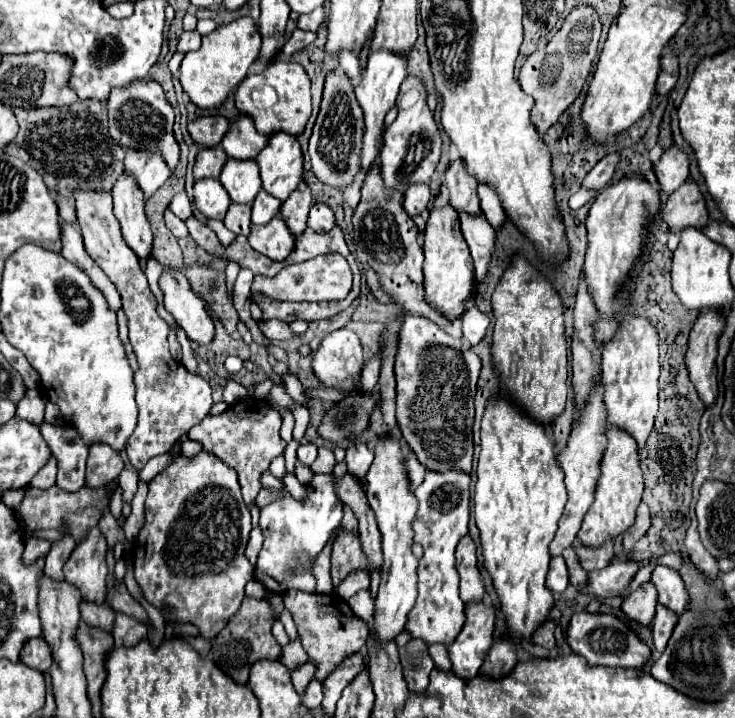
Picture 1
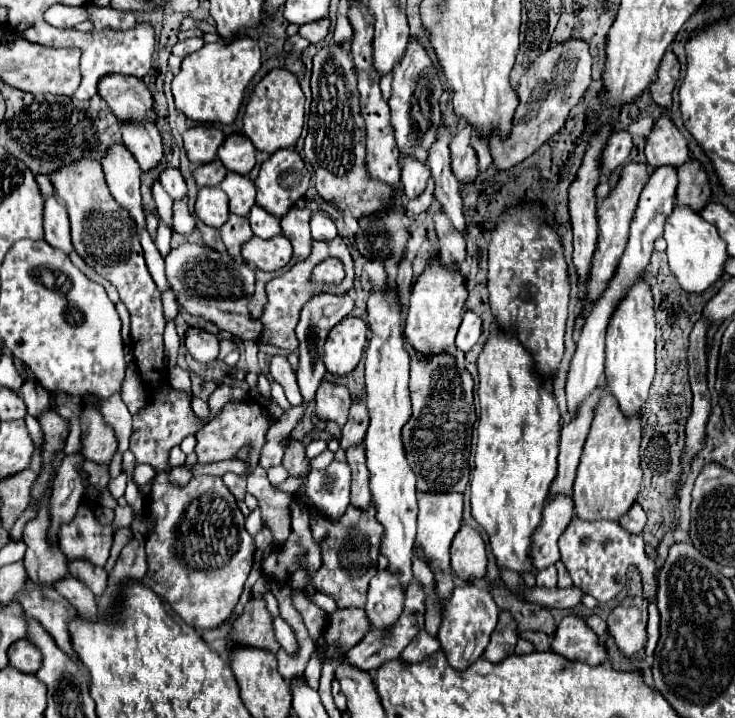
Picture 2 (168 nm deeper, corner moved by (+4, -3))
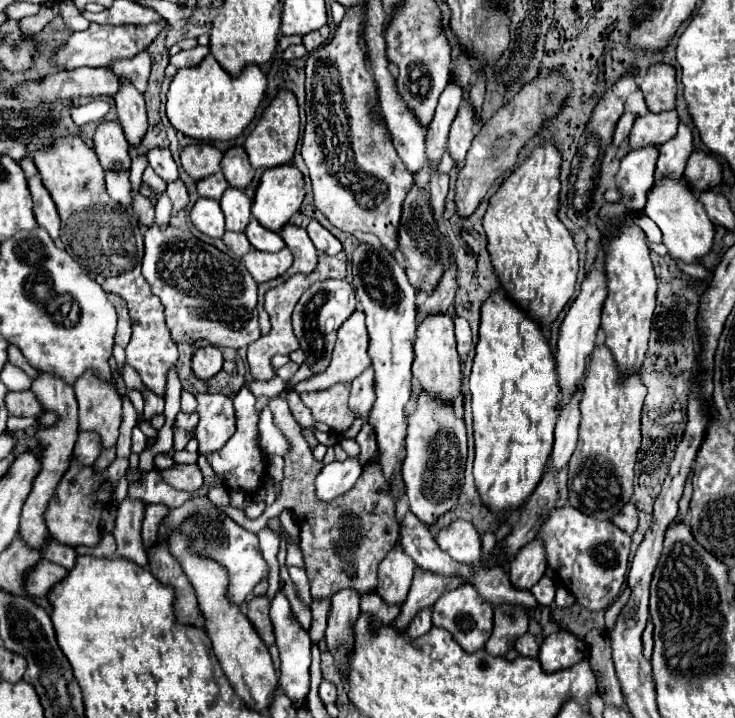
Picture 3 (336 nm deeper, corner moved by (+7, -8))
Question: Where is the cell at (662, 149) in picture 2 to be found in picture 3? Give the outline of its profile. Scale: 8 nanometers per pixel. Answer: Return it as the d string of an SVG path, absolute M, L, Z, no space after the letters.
M676 110L652 114L648 112L642 118L636 118L634 128L630 132L630 146L632 148L660 148L664 142L672 140L678 130L678 116Z

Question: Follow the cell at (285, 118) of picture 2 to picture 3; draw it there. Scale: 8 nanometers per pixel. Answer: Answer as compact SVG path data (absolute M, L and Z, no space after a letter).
M278 90L276 98L270 100L270 104L266 106L262 118L258 120L258 124L254 126L254 130L246 138L244 148L246 148L246 152L250 156L250 162L252 162L254 168L268 170L268 168L276 168L276 166L292 162L298 138L300 138L298 100L296 100L294 92L290 92L290 90Z

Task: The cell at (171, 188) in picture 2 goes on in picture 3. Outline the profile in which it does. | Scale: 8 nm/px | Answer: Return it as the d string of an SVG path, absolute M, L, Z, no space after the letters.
M154 148L154 150L150 150L150 154L148 154L148 164L154 168L154 172L156 172L162 180L166 180L166 182L178 180L178 166L176 166L176 162L172 160L170 150L166 150L166 148Z

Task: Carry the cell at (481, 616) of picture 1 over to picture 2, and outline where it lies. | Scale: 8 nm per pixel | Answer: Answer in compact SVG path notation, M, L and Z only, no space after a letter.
M467 583L455 585L451 597L445 601L441 627L437 633L437 639L441 641L441 647L445 649L451 667L467 669L471 663L475 663L475 659L483 655L489 643L489 635L497 625L497 617L499 617L499 607L495 605L487 589L481 589L479 585L467 585Z

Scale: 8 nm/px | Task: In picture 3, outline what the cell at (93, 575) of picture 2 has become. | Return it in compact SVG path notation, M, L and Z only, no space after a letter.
M54 538L48 542L48 546L44 548L44 554L42 554L46 560L58 564L58 566L64 566L66 570L72 570L76 566L76 550L74 548L68 548L68 546L62 546L58 544Z

